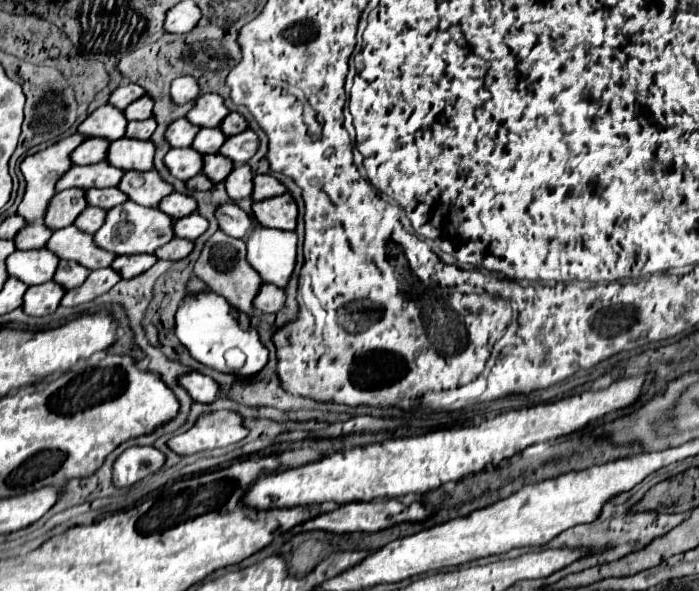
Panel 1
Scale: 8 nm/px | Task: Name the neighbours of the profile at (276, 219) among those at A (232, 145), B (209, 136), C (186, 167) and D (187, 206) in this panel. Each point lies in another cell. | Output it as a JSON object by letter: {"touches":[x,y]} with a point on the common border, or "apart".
{"A":"apart","B":"apart","C":"apart","D":"apart"}

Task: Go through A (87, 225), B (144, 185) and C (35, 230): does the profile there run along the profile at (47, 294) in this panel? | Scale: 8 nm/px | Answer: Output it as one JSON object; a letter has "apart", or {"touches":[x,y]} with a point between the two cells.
{"A":"apart","B":"apart","C":"apart"}

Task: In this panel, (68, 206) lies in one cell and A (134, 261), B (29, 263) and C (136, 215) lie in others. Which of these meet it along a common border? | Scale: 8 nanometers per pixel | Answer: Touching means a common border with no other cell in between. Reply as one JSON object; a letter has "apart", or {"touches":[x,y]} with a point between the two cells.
{"A":"apart","B":"apart","C":"apart"}

